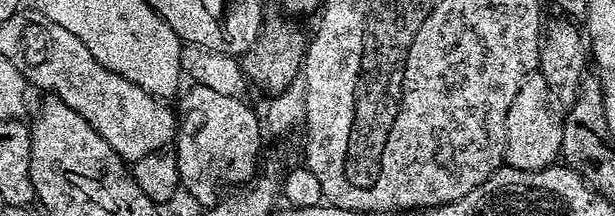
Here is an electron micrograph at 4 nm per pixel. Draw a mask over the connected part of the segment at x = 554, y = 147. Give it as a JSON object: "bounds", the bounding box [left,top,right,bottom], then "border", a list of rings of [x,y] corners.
{"bounds":[504,72,565,170],"border":[[[540,72],[529,74],[519,84],[519,92],[515,92],[511,108],[507,108],[504,161],[508,165],[520,170],[545,170],[561,158],[565,124],[556,109],[554,91]]]}

